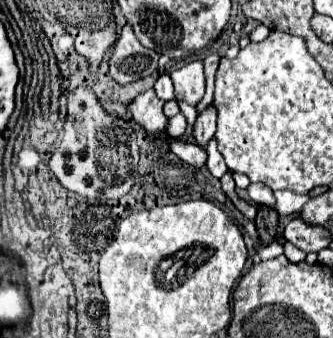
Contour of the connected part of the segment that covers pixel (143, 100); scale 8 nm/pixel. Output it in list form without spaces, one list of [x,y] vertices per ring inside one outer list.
[[[150,89],[146,93],[140,93],[134,99],[134,103],[128,107],[132,113],[132,119],[138,121],[146,129],[148,137],[158,143],[162,143],[162,139],[164,139],[164,127],[168,121],[162,111],[162,105],[164,105],[164,101],[156,97],[154,89]]]

